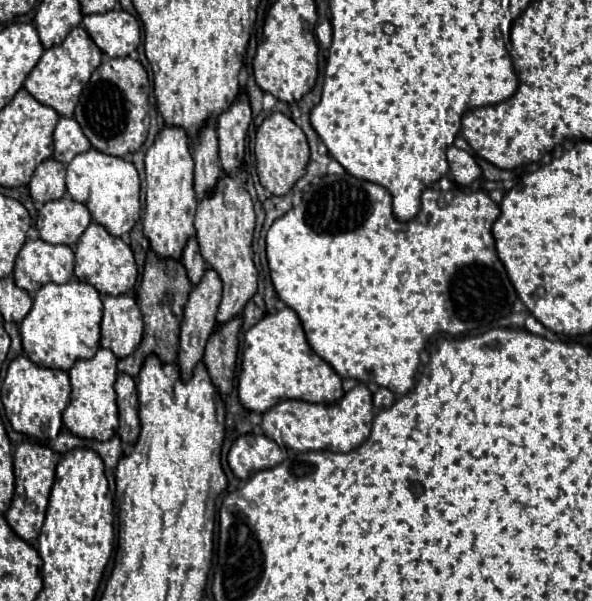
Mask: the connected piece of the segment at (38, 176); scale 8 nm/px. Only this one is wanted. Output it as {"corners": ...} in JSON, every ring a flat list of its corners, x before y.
{"corners":[[47,158,45,162,41,162,33,172,33,178,29,182,29,192,37,204,45,204,49,200,63,198,65,166,57,162,55,158]]}

